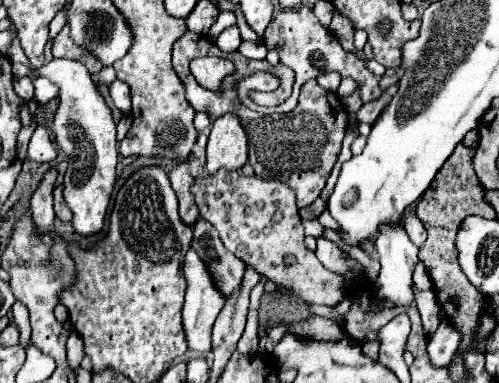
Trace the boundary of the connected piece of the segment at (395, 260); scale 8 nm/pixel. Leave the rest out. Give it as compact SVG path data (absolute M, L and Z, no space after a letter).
M399 224L381 226L381 234L375 238L375 248L379 252L381 272L379 278L373 282L373 294L377 300L389 300L395 306L415 306L415 292L413 292L413 270L419 262L417 248L405 234L405 230Z

